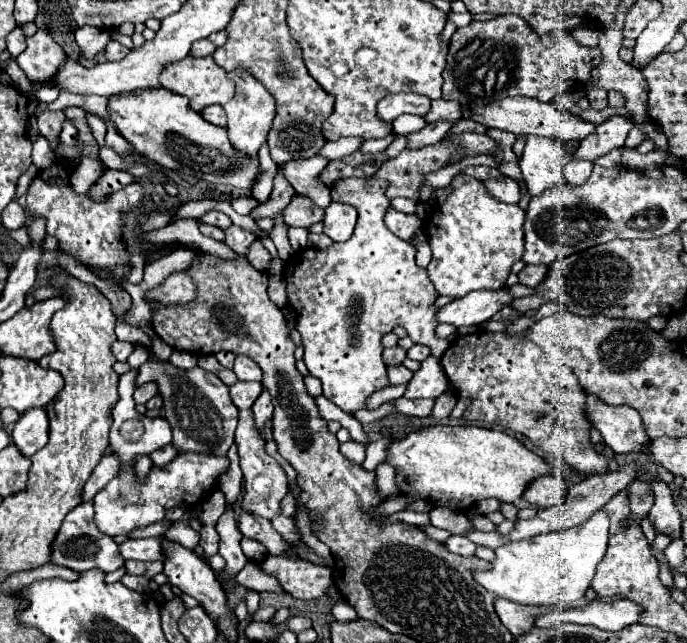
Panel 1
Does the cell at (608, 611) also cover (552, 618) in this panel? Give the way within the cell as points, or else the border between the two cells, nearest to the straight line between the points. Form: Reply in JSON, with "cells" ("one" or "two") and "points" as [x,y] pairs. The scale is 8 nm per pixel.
{"cells":"one","points":[[580,617]]}

